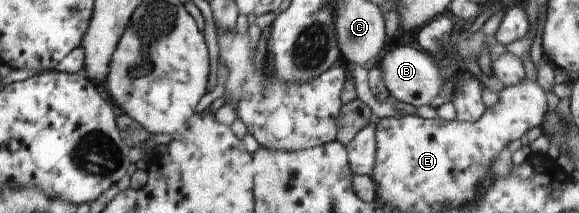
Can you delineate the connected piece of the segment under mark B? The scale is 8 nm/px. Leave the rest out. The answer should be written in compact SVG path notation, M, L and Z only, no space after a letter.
M412 46L395 47L384 55L377 66L382 69L382 81L392 97L396 97L397 101L406 102L408 105L414 105L416 108L421 105L429 105L444 84L444 81L440 79L438 65L433 57Z

